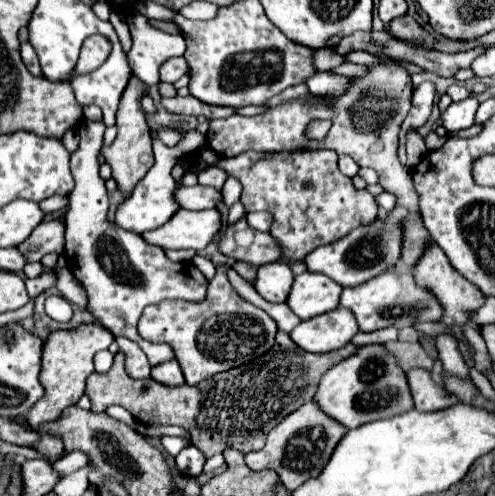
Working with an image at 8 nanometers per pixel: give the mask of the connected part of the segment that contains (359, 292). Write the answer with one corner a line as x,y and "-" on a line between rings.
384,272
358,288
344,288
340,306
354,312
360,332
374,332
380,328
406,328
420,322
440,322
442,320
442,304
434,298
434,294
416,284
410,272

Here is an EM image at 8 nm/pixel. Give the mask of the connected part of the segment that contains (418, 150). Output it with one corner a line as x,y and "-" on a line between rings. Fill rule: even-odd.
410,132
408,136
408,146
406,146
406,154
408,154
408,162
406,166
408,168
414,168
420,164
420,160
426,156
426,146
424,146
424,140
420,138
418,132

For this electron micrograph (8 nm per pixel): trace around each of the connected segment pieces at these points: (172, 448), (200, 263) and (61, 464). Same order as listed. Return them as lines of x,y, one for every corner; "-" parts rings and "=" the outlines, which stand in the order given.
166,436
166,438
162,438
162,444
164,444
164,448
172,454
172,456
176,456
182,448
186,448
186,446
190,446
190,440
188,438
176,438
176,436
=
196,254
193,257
192,262
208,280
211,280
215,276
216,267
212,261
=
70,452
70,454
64,454
64,458
54,464
54,468
56,468
58,476
64,478
64,476
76,472
78,468
86,466
86,458
88,458
88,456
86,456
84,452

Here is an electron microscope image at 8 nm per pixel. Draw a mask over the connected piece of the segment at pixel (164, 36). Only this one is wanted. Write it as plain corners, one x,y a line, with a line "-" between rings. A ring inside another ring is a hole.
126,12
126,22
132,34
132,50
128,62
132,74
146,86
158,84
158,68
172,56
182,56
186,42
181,34
168,34
154,28
140,12

